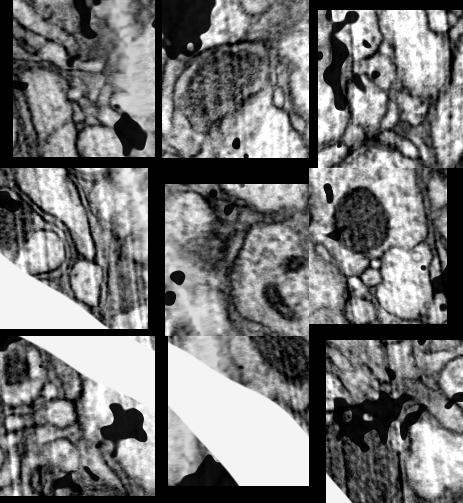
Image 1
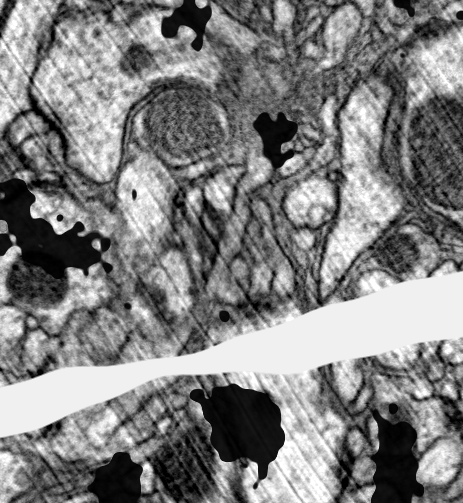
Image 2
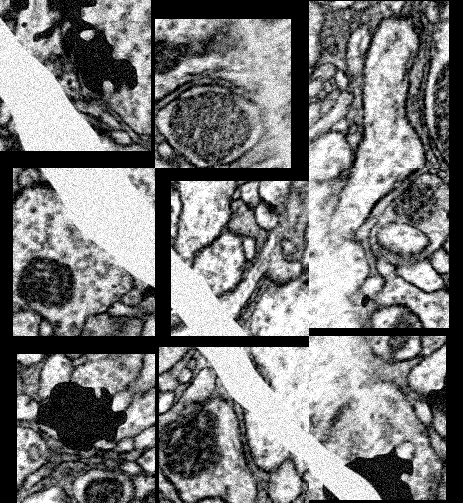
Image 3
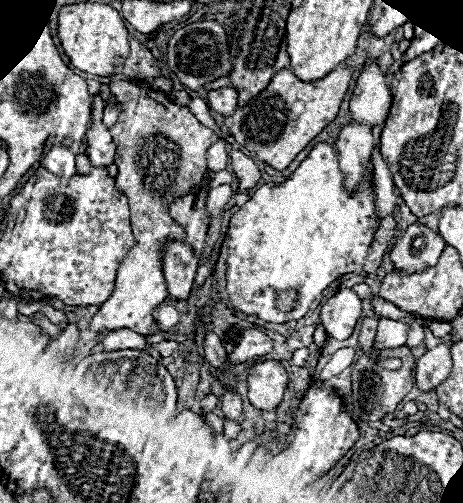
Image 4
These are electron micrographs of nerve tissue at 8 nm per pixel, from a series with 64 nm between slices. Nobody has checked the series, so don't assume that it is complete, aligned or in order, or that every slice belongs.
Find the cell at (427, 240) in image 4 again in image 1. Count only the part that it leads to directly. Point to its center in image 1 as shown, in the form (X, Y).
(18, 375)

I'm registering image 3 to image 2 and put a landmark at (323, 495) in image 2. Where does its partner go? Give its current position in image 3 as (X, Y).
(327, 406)

